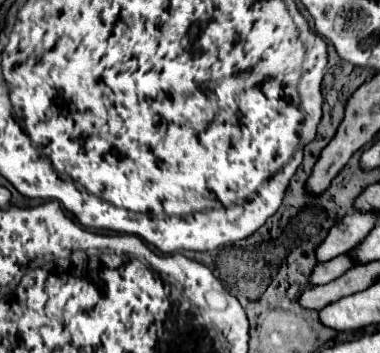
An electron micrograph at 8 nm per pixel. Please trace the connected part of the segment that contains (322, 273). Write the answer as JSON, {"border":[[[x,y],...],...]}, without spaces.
{"border":[[[348,254],[338,256],[338,258],[334,258],[334,260],[330,260],[330,262],[324,262],[324,264],[314,266],[314,270],[312,270],[310,278],[308,278],[308,284],[310,284],[310,286],[328,284],[328,282],[332,282],[334,278],[342,276],[342,274],[344,274],[346,270],[350,270],[350,268],[352,268],[350,256],[348,256]]]}

